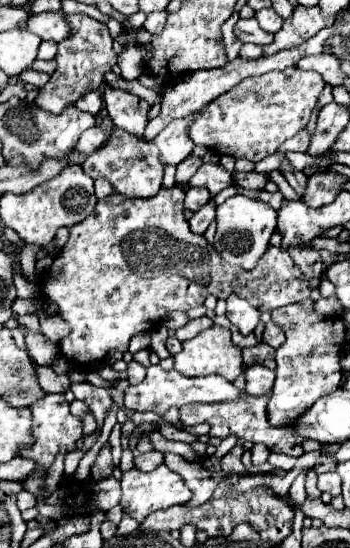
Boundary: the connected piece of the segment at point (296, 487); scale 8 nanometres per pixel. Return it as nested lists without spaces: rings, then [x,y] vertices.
[[[308,470],[299,474],[294,482],[292,483],[290,490],[289,490],[289,497],[296,503],[300,503],[307,498],[307,493],[305,489],[305,479]]]

